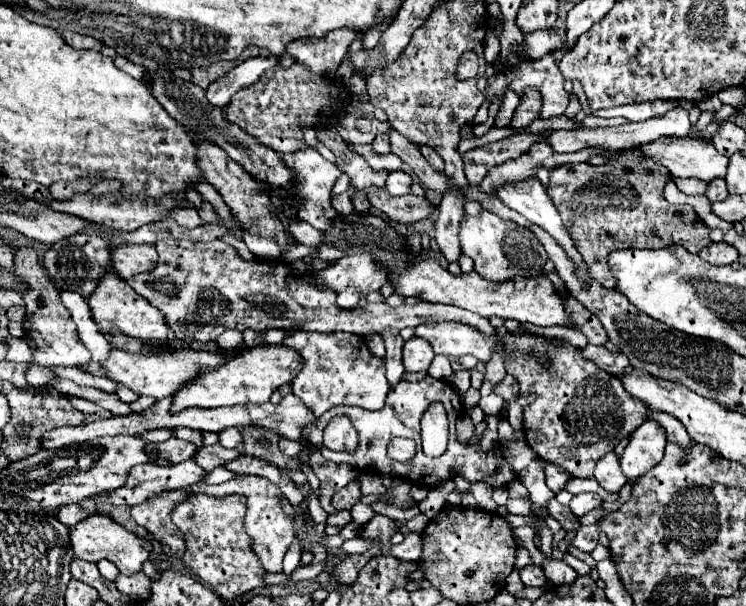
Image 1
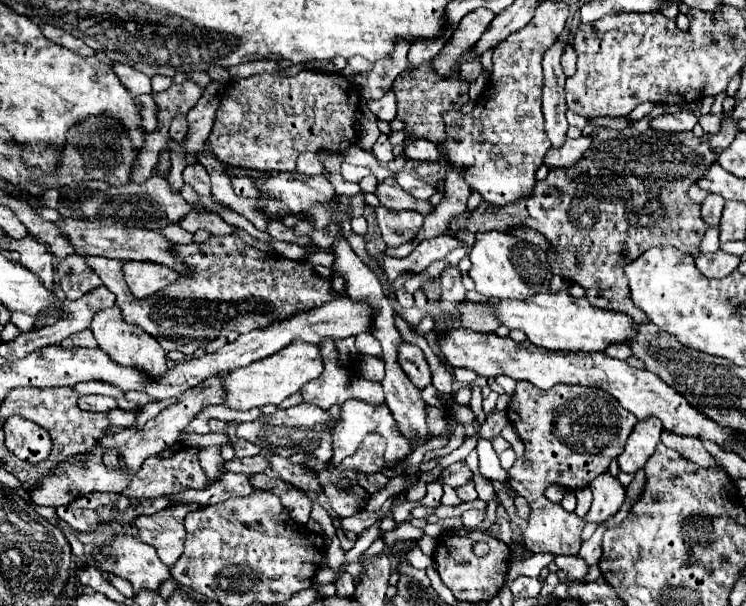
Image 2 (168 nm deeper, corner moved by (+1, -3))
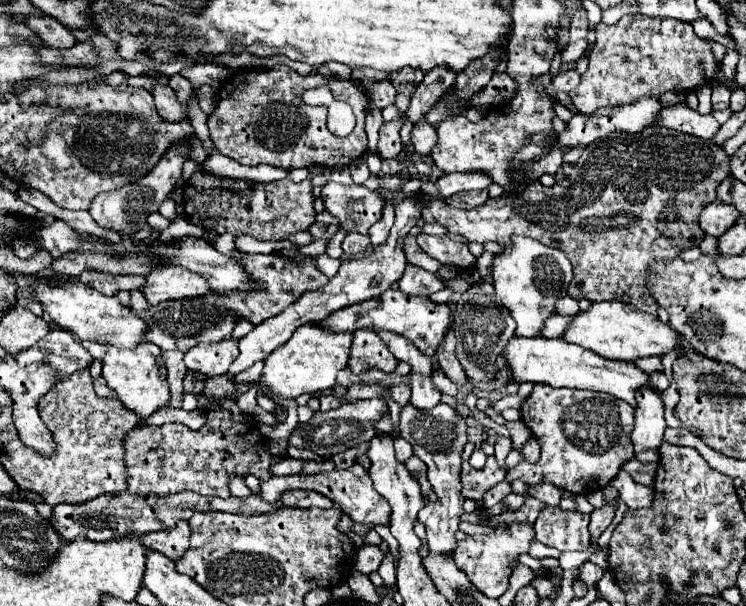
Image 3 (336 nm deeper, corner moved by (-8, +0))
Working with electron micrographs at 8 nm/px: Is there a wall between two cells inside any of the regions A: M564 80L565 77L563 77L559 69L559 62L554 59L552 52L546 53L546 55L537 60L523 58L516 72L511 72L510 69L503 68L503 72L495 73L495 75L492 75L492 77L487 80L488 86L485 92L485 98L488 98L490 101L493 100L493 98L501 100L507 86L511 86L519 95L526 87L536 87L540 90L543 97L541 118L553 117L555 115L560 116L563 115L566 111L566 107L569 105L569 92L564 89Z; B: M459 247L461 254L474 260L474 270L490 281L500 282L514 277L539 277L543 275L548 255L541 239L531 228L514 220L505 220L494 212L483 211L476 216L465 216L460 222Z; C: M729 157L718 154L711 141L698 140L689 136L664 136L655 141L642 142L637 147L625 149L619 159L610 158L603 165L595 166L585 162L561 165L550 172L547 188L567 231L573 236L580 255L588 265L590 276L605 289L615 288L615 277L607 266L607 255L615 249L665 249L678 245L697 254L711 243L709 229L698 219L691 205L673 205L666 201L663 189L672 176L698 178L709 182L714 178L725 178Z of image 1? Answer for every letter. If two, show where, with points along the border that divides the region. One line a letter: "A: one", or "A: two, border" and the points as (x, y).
A: one
B: one
C: two, border (638, 146), (647, 157), (661, 164), (671, 176)

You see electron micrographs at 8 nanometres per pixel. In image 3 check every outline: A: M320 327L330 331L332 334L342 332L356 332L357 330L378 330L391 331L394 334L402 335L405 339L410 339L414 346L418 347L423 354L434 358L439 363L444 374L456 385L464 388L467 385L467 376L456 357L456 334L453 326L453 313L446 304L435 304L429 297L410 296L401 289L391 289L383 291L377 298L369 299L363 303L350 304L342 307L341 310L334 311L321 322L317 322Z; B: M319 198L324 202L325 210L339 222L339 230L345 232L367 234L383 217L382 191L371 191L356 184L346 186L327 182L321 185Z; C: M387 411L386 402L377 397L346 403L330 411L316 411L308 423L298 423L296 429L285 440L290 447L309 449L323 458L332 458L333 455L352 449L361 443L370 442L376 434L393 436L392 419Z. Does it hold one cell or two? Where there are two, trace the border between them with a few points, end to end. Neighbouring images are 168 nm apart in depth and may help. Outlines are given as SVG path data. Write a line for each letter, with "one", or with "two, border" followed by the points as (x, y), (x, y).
A: two, border (451, 324), (435, 350), (434, 357)
B: one
C: two, border (387, 412), (373, 425), (376, 433)

